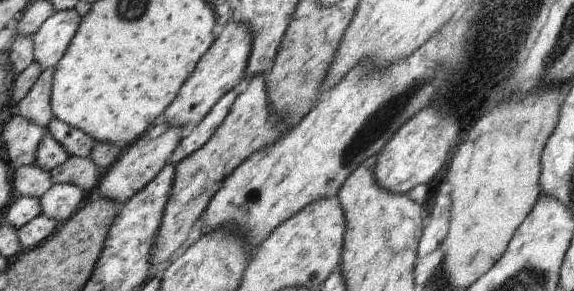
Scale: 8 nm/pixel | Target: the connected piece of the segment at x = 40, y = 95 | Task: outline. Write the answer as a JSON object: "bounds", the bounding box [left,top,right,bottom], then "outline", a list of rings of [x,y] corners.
{"bounds":[18,68,55,127],"outline":[[[55,68],[42,70],[33,87],[18,103],[18,112],[29,121],[44,127],[54,118],[51,109],[51,86]]]}

